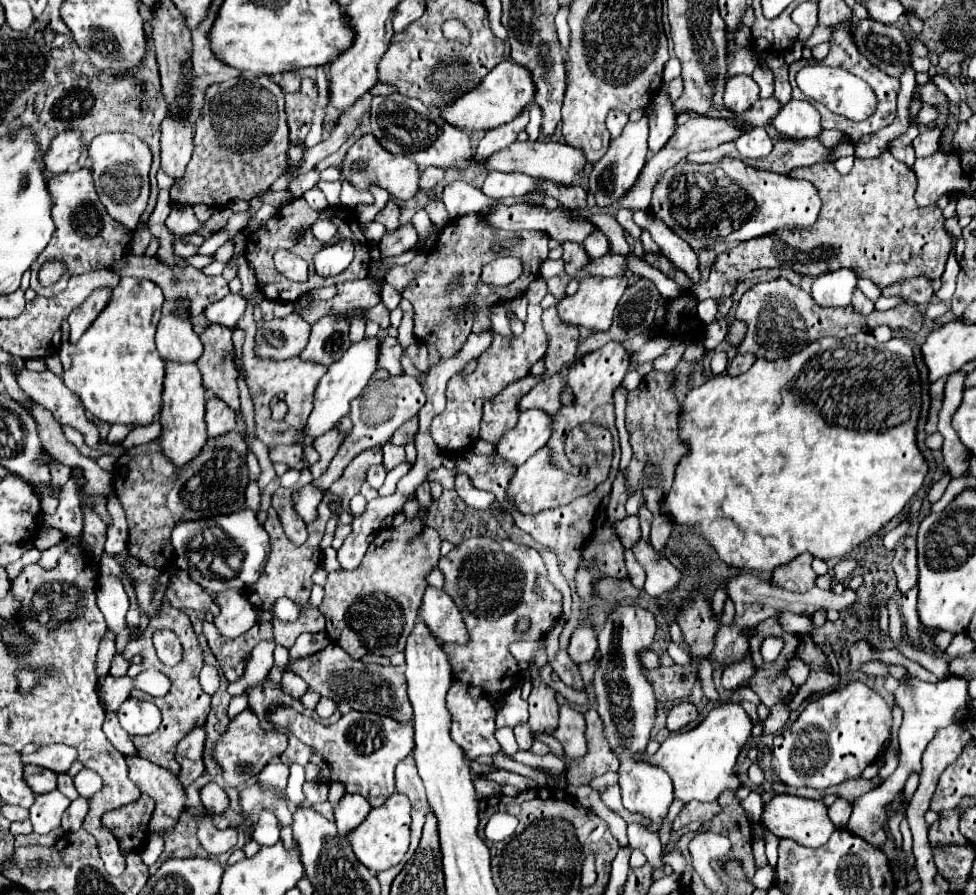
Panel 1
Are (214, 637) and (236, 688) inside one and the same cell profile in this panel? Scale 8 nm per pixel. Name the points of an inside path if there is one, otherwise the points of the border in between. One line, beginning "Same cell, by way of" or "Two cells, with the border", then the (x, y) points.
Two cells, with the border (230, 682), (237, 681), (237, 679), (239, 679), (239, 677), (243, 675), (246, 667), (246, 662), (251, 654), (251, 651), (259, 643), (274, 640)

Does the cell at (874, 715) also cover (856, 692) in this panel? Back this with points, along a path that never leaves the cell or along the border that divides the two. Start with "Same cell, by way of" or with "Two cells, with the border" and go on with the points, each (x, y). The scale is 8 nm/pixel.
Same cell, by way of (864, 703)

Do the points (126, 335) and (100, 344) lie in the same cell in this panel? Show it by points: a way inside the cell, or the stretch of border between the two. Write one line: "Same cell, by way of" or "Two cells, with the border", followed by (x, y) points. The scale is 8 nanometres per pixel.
Same cell, by way of (112, 337)

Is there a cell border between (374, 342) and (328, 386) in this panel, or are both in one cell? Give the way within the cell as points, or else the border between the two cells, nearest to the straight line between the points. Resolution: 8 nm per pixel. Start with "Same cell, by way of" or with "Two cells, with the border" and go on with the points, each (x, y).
Same cell, by way of (339, 386)

